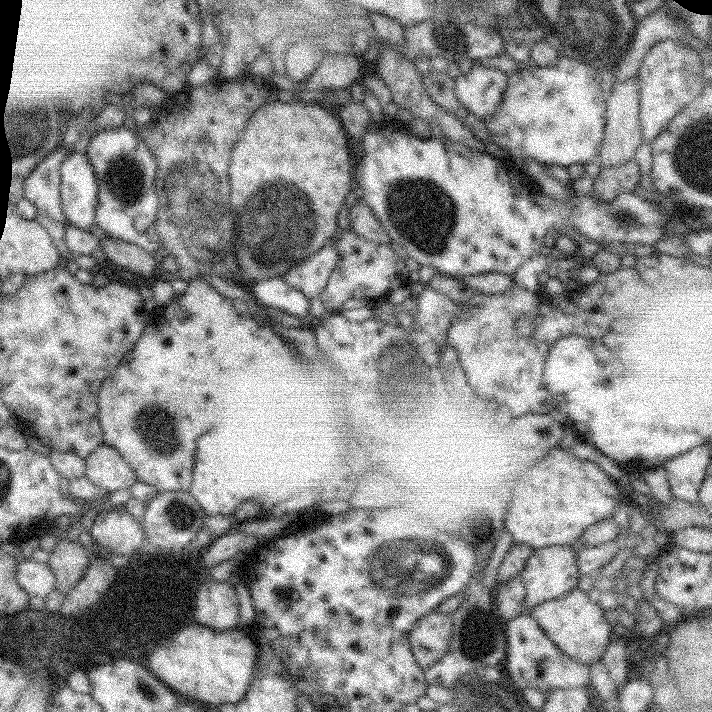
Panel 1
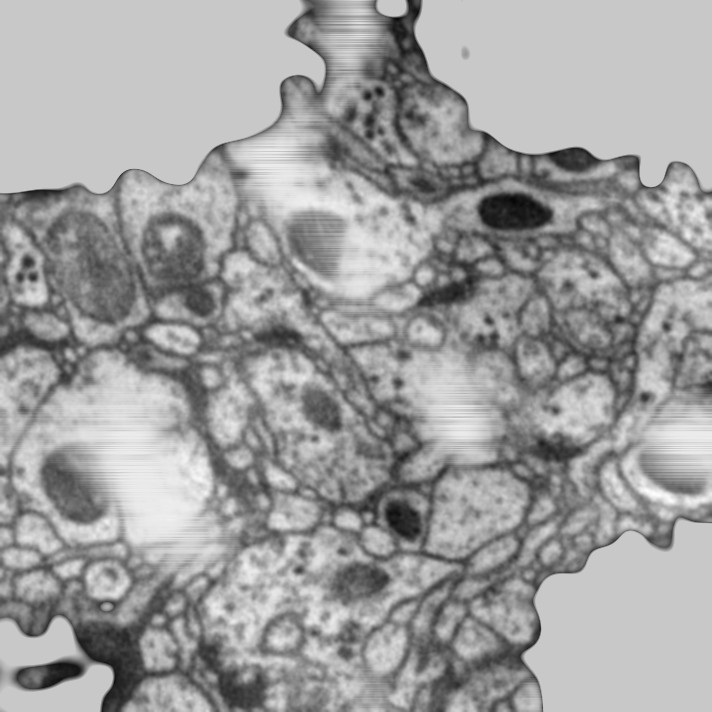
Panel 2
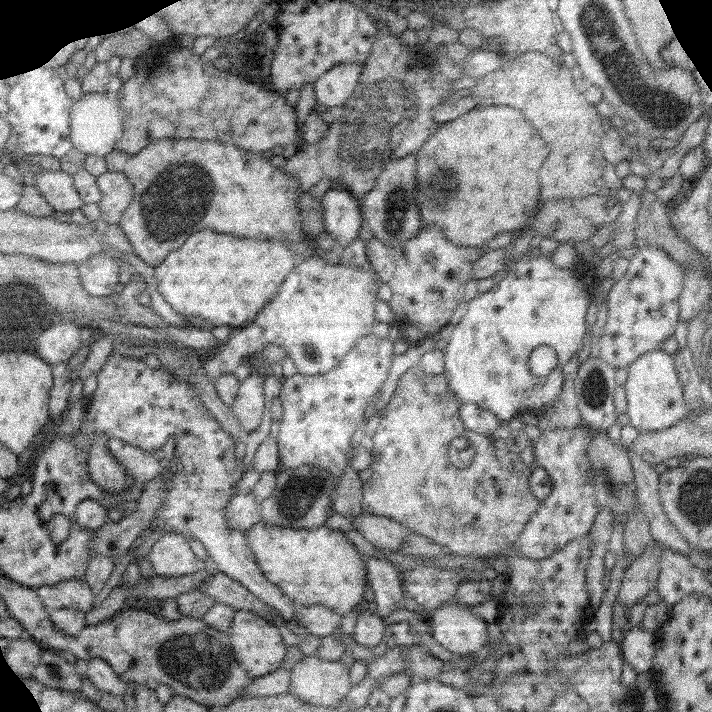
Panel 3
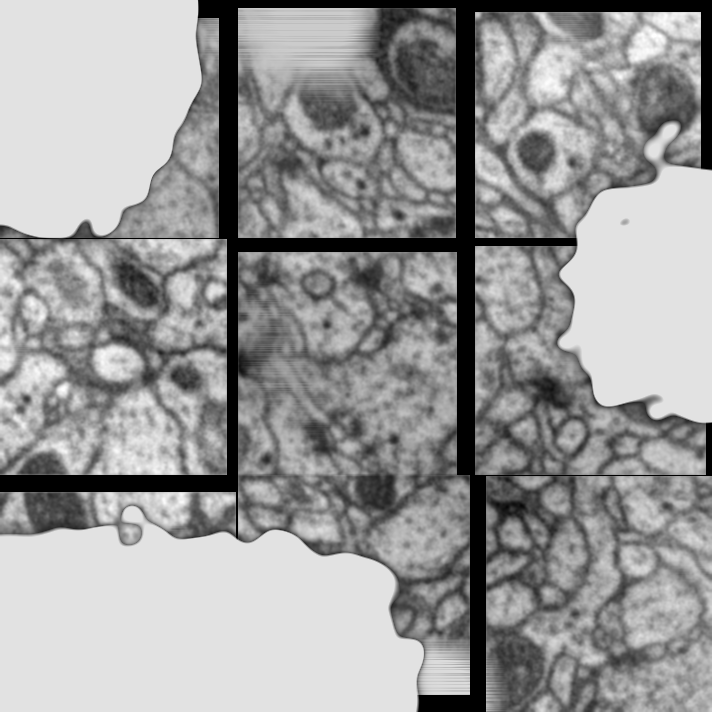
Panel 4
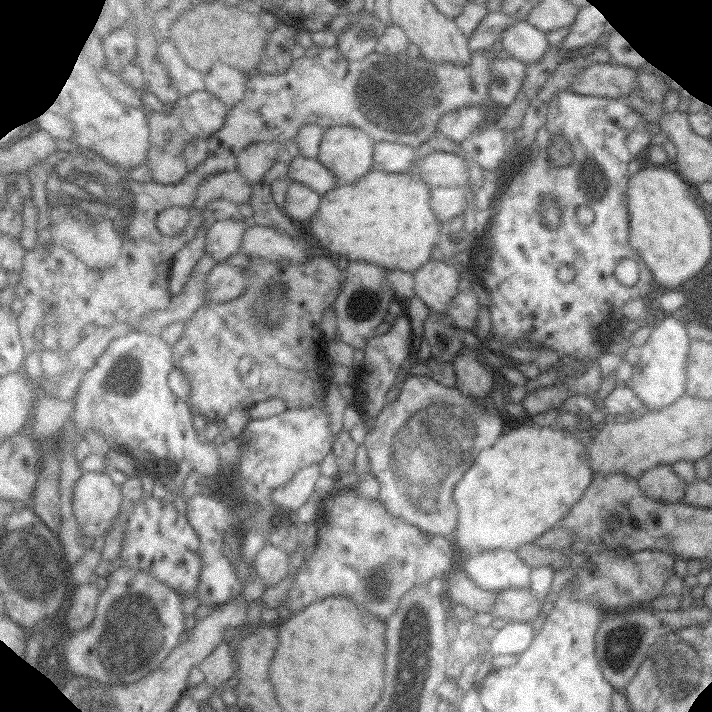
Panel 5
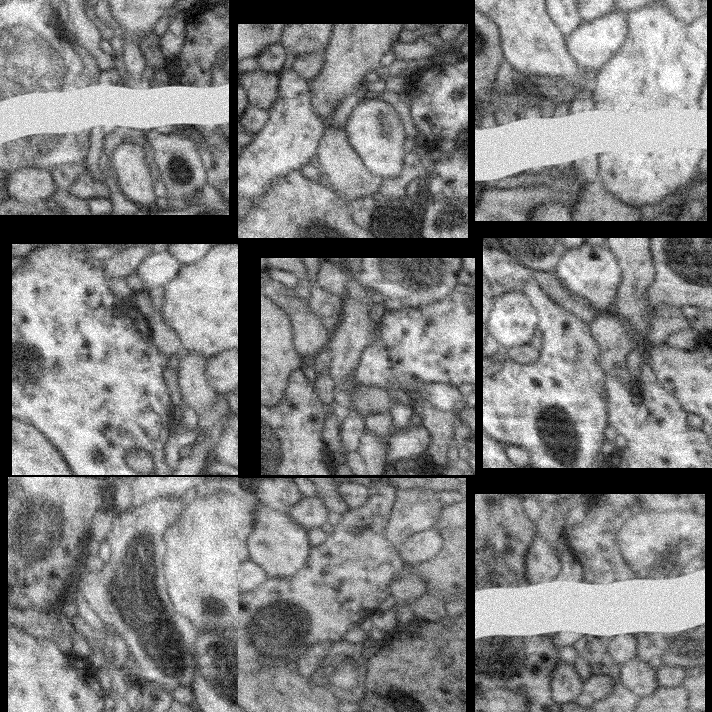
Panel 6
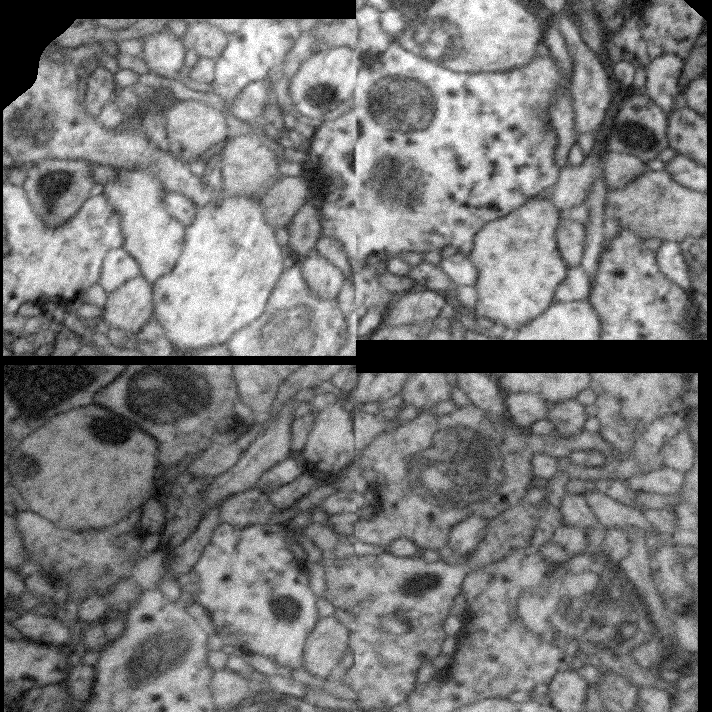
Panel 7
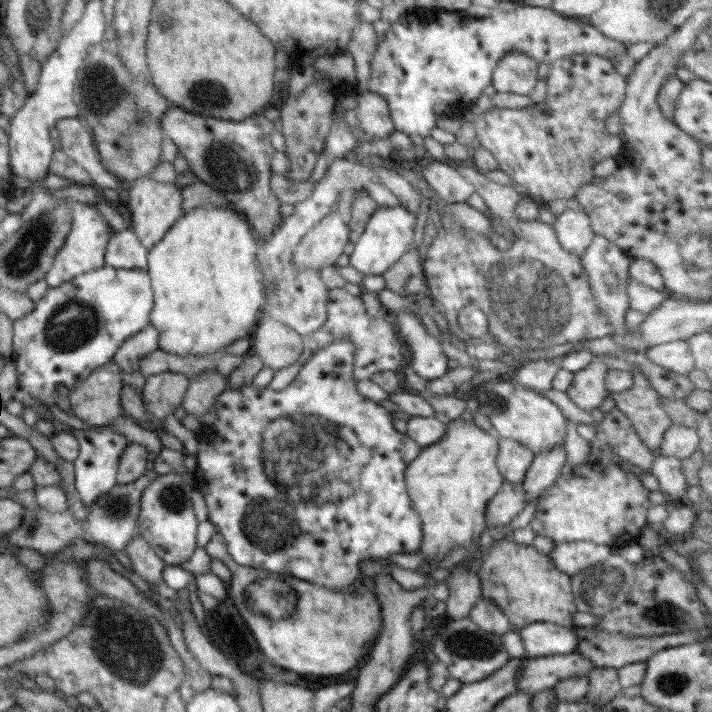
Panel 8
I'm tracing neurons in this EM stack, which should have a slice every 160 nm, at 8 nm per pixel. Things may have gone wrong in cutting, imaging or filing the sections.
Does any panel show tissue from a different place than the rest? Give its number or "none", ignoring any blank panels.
none

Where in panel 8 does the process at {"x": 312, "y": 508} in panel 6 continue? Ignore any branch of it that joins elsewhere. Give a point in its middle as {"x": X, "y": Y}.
{"x": 588, "y": 388}

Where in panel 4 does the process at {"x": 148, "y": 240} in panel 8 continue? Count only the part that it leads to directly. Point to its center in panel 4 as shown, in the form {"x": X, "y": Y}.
{"x": 2, "y": 424}

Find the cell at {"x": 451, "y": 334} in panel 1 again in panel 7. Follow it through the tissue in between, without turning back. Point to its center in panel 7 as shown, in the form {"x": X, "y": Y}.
{"x": 429, "y": 474}

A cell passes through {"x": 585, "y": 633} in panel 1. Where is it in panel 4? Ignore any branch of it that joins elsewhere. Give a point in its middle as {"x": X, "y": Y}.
{"x": 509, "y": 603}

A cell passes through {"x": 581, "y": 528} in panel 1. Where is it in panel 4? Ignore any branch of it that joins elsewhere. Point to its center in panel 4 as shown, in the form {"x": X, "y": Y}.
{"x": 417, "y": 543}

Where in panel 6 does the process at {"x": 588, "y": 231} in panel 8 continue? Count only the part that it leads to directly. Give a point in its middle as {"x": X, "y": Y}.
{"x": 543, "y": 566}

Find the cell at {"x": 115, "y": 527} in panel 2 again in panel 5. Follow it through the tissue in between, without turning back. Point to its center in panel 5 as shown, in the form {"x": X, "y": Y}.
{"x": 613, "y": 511}

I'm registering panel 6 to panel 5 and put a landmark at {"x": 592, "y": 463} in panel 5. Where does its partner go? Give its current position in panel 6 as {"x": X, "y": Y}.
{"x": 610, "y": 211}

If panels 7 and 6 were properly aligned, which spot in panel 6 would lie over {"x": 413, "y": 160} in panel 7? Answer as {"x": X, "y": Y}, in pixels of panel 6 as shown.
{"x": 65, "y": 327}

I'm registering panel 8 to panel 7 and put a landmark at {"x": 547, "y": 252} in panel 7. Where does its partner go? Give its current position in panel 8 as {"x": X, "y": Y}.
{"x": 475, "y": 494}

